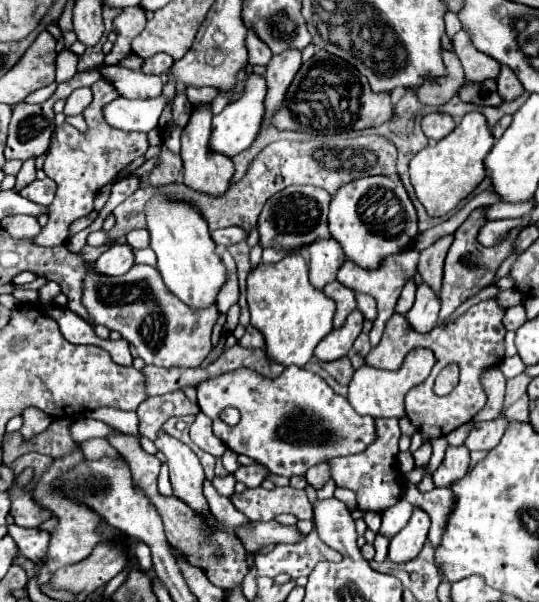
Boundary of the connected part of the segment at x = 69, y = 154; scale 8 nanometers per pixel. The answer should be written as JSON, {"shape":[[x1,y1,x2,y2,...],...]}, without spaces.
{"shape":[[98,80,92,86,92,102,90,106,82,112,88,132,80,134,72,126,56,126,52,132,50,148,44,160,44,172,48,178,52,178,58,184,56,198,50,204,50,218,48,224,42,228,42,232,34,238,38,246,60,246,68,240,68,226,92,212,92,202,94,196,102,186,106,186,110,180,116,178,122,170,126,170,136,158,140,158,148,150,148,140,144,132,124,132,108,126,102,116,102,108,118,98,118,92,114,86,110,86,106,80]]}

